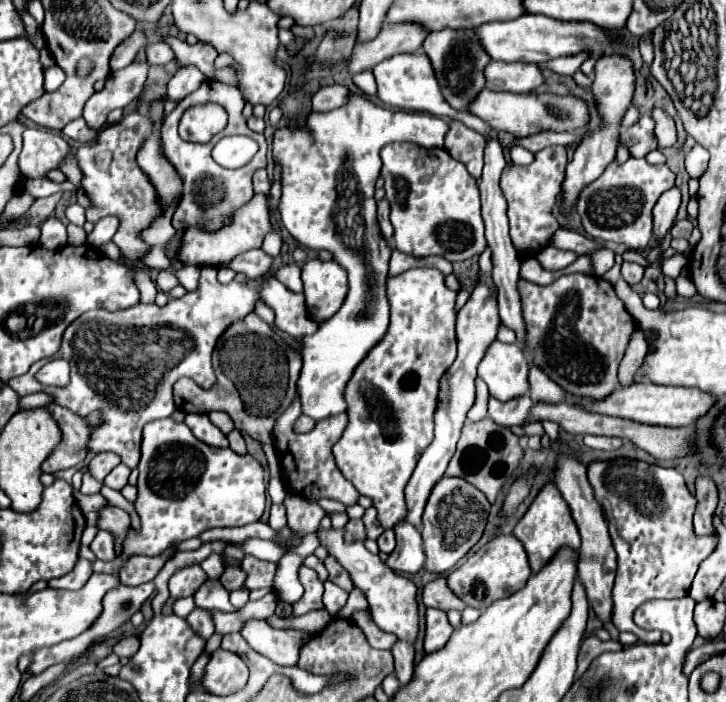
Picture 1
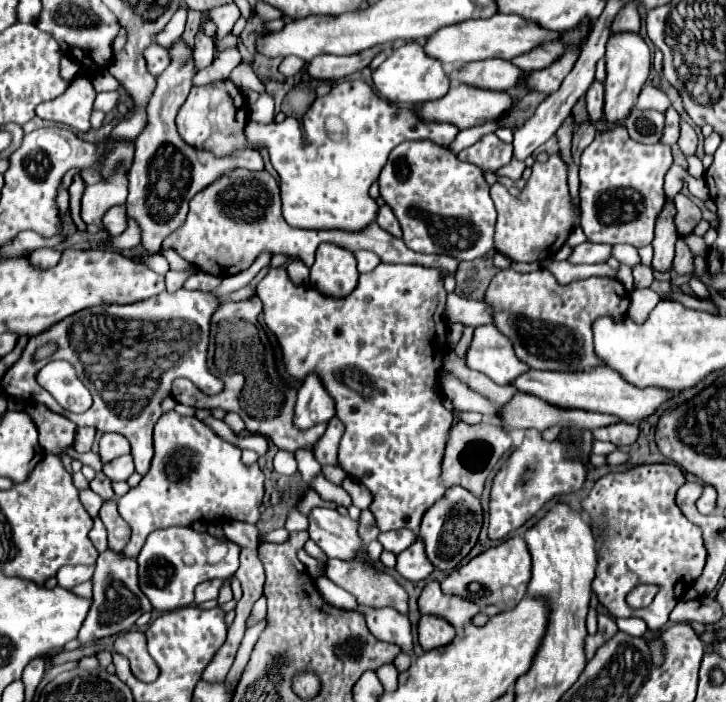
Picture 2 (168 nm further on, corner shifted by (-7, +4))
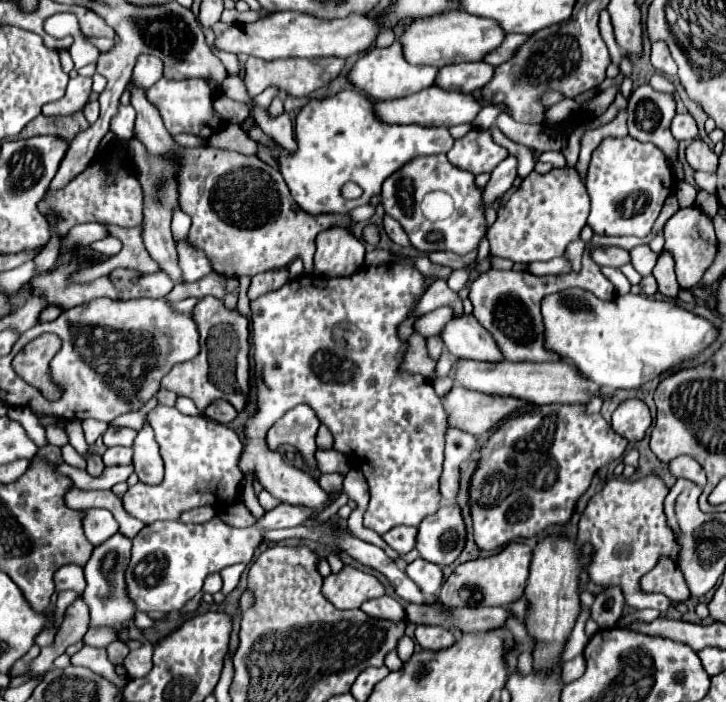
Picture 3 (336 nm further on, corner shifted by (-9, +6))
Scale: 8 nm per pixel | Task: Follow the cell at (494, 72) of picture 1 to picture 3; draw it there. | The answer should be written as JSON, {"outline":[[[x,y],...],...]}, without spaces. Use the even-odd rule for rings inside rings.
{"outline":[[[486,62],[478,64],[452,64],[438,70],[434,84],[438,88],[458,88],[458,92],[476,92],[494,76],[494,66]]]}

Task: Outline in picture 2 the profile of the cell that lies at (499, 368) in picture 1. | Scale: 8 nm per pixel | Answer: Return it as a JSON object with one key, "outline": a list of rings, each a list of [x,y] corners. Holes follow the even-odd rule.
{"outline":[[[478,326],[474,330],[474,340],[466,356],[466,364],[472,370],[486,374],[500,386],[508,386],[516,376],[524,374],[528,366],[516,358],[512,342],[496,330],[496,326]]]}

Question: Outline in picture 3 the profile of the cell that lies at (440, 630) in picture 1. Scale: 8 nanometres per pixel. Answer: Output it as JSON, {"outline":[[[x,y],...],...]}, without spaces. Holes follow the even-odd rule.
{"outline":[[[416,626],[416,640],[426,650],[444,650],[456,642],[456,636],[442,626]]]}

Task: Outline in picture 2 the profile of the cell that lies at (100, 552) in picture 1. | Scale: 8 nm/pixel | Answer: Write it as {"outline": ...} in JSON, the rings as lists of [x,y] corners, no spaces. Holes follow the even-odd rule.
{"outline":[[[114,500],[102,504],[100,520],[104,522],[104,526],[108,530],[108,548],[120,552],[126,546],[126,542],[130,540],[130,526],[118,514]]]}

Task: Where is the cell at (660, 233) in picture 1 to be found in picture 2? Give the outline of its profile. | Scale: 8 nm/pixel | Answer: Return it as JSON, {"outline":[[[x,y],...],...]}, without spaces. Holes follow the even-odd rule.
{"outline":[[[668,198],[664,204],[664,210],[656,218],[656,228],[654,228],[654,258],[652,258],[652,268],[654,270],[670,270],[672,258],[674,258],[674,244],[678,240],[678,230],[674,224],[676,216],[676,206],[674,200]]]}

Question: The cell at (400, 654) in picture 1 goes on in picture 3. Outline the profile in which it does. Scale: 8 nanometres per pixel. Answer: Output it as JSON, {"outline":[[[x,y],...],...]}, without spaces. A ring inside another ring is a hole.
{"outline":[[[380,596],[380,598],[374,598],[374,600],[366,600],[362,606],[360,606],[368,616],[376,616],[376,618],[382,618],[382,620],[392,620],[392,622],[398,622],[404,618],[404,608],[402,604],[392,598],[392,596]]]}

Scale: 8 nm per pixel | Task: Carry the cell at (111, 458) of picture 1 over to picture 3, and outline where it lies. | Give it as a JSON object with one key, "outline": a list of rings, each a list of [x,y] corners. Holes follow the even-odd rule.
{"outline":[[[108,426],[104,432],[104,444],[106,446],[132,446],[134,436],[138,432],[132,428],[118,428],[118,426]]]}

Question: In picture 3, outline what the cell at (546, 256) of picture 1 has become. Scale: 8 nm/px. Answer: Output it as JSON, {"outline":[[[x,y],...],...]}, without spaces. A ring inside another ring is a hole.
{"outline":[[[616,246],[596,248],[596,250],[592,250],[592,260],[598,266],[620,268],[620,266],[624,266],[624,264],[630,262],[630,254],[628,254],[628,250],[622,250],[622,248],[616,248]]]}

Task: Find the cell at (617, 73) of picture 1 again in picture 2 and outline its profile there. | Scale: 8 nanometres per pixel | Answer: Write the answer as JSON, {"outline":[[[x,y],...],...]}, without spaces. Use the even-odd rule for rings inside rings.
{"outline":[[[614,34],[608,40],[606,46],[606,80],[604,80],[604,122],[608,126],[608,130],[612,130],[612,126],[624,124],[624,118],[628,118],[630,110],[634,108],[646,78],[650,72],[650,50],[644,44],[644,40],[638,34]]]}

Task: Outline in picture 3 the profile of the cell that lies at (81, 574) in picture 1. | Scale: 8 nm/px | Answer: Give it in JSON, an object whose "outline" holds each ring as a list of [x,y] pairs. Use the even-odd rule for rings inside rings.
{"outline":[[[78,564],[62,566],[62,568],[54,574],[54,584],[56,584],[56,592],[64,592],[64,590],[84,592],[86,580],[84,580],[84,570],[82,570],[82,566],[78,566]]]}

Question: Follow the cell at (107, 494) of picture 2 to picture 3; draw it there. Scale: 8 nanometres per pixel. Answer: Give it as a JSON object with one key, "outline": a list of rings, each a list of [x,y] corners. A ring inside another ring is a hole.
{"outline":[[[86,454],[86,470],[92,474],[92,476],[98,476],[102,470],[104,470],[104,464],[102,464],[102,456],[100,454]]]}

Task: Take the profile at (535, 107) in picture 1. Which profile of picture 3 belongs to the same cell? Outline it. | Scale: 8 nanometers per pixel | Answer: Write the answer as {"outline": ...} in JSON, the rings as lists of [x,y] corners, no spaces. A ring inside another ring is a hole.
{"outline":[[[436,86],[424,88],[414,96],[404,96],[398,100],[374,102],[376,116],[386,124],[420,124],[420,126],[452,126],[452,124],[470,124],[480,112],[480,102],[472,94],[462,92],[444,92]]]}

